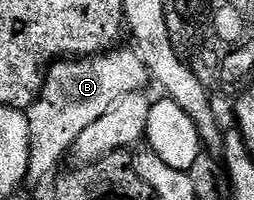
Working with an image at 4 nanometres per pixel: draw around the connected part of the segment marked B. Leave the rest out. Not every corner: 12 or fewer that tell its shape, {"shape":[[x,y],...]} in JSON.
{"shape":[[135,48],[59,60],[30,107],[30,177],[149,82]]}

